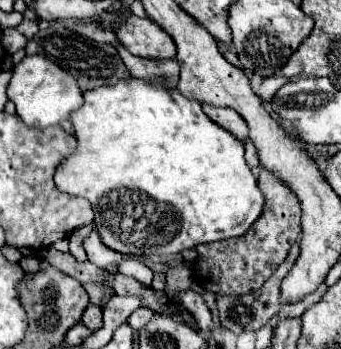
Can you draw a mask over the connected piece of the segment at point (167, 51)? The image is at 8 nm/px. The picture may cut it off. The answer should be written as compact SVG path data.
M128 16L116 30L118 40L140 58L174 58L176 44L156 22L150 18Z

